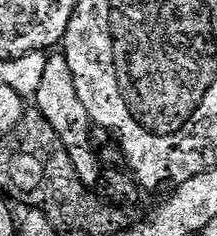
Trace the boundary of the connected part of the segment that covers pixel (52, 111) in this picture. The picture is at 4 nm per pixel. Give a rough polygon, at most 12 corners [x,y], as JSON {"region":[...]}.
{"region":[[62,52],[48,56],[33,105],[81,183],[98,186],[93,122]]}

